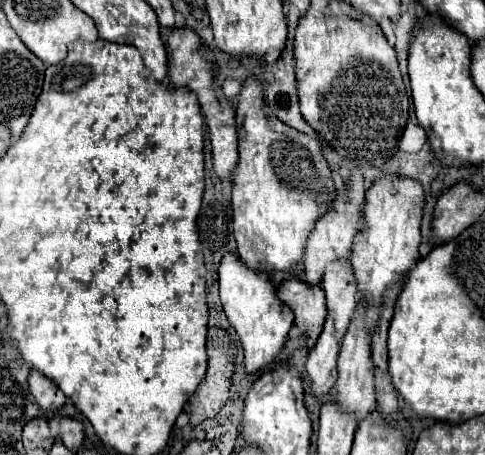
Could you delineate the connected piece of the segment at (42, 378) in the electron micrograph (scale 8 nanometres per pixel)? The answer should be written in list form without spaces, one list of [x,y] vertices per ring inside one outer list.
[[[30,371],[28,383],[30,383],[30,393],[34,395],[36,403],[42,409],[60,409],[64,405],[66,395],[58,389],[54,381],[46,379],[46,375],[42,375],[40,371]]]

